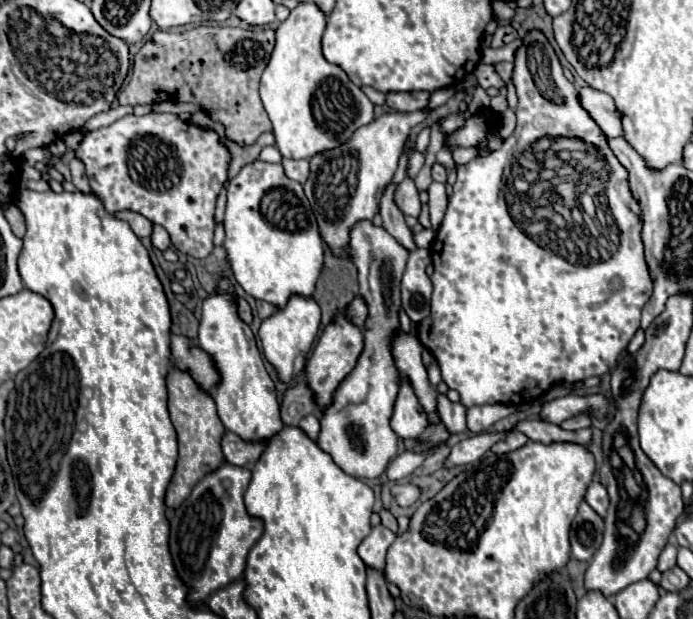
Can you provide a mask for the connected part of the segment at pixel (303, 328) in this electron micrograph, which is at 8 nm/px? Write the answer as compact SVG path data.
M291 295L285 307L279 307L271 317L267 317L267 321L263 321L263 325L259 329L263 353L265 353L267 361L277 369L281 381L291 381L293 377L303 375L305 355L311 349L313 339L317 337L319 321L321 321L321 309L315 303L315 299L301 297L301 295Z

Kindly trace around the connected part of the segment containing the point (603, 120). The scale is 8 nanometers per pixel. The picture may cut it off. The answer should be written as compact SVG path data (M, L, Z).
M583 87L579 89L579 97L581 97L581 105L597 121L597 125L607 137L623 137L619 111L615 109L615 101L611 101L607 93L601 93L591 87Z

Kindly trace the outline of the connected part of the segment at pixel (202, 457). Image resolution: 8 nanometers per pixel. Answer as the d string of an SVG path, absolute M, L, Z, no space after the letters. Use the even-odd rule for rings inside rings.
M173 367L167 375L167 389L169 389L169 415L171 415L173 427L177 431L177 441L179 441L179 459L177 459L177 469L173 473L173 479L165 495L165 505L171 509L177 509L189 497L191 489L207 473L213 473L215 469L219 469L219 465L225 463L221 445L219 445L225 433L225 427L219 421L215 401L207 393L203 393L187 373Z

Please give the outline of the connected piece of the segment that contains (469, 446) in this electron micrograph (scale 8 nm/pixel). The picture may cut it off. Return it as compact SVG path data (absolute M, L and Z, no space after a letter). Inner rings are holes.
M481 433L481 435L475 435L471 439L465 439L465 441L459 441L451 447L443 467L445 469L453 469L453 467L459 467L459 465L467 465L467 463L475 463L477 459L481 459L485 455L487 449L491 449L493 443L501 441L505 437L505 433Z

